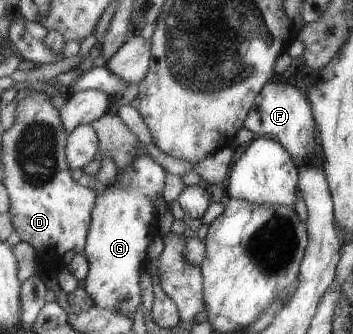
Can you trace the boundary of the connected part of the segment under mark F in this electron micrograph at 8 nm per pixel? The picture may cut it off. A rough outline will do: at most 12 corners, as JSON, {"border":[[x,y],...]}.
{"border":[[271,78],[245,120],[274,137],[299,170],[321,162],[313,105]]}

